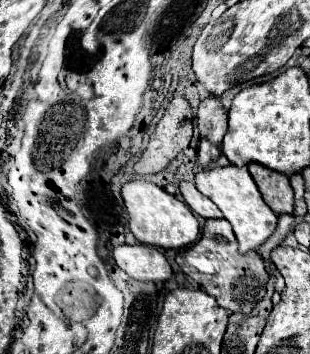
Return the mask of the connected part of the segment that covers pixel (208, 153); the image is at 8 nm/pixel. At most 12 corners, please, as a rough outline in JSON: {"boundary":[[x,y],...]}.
{"boundary":[[200,139],[198,163],[212,165],[220,157],[220,149],[208,139]]}

